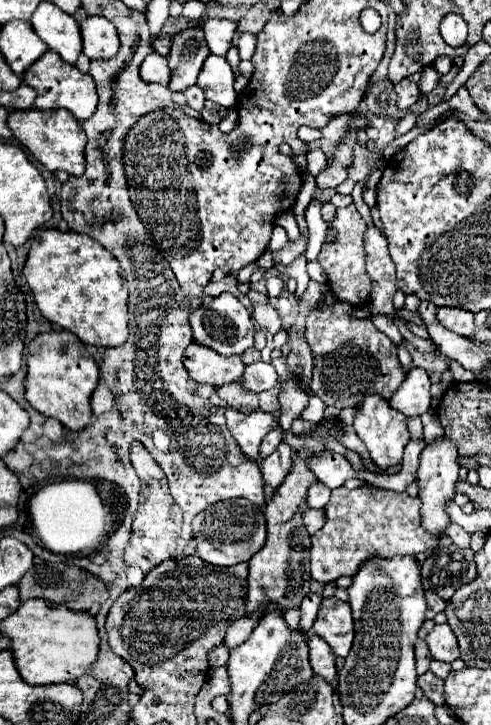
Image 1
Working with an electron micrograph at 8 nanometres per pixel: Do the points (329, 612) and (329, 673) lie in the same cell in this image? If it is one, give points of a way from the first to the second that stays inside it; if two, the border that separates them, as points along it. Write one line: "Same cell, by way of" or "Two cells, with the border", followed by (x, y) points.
Two cells, with the border (312, 632), (320, 636), (320, 638), (323, 638), (326, 642), (328, 642), (328, 644), (332, 647), (334, 654), (337, 657)

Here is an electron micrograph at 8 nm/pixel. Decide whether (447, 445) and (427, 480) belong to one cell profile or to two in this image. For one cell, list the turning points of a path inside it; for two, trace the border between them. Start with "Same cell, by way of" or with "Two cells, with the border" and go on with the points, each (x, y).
Same cell, by way of (433, 461)

